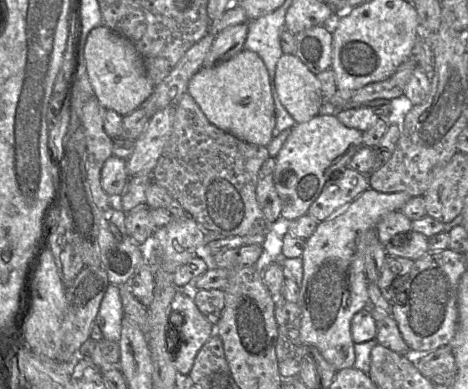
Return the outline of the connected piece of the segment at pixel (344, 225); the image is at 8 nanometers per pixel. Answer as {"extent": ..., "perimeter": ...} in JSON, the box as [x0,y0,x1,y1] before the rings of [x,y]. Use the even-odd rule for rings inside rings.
{"extent":[297,187,411,371],"perimeter":[[[369,187],[331,218],[319,222],[312,236],[306,240],[301,256],[303,280],[297,303],[302,311],[300,338],[303,343],[316,347],[325,360],[337,371],[354,367],[355,342],[351,335],[351,320],[357,312],[369,306],[364,258],[366,248],[378,239],[374,229],[384,215],[400,211],[410,198],[411,196],[406,192],[382,193]]]}

